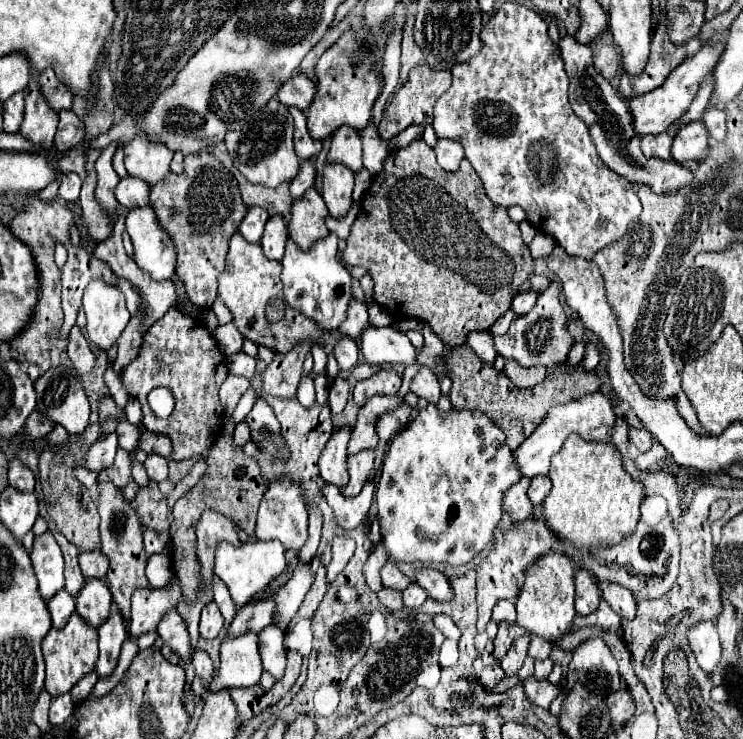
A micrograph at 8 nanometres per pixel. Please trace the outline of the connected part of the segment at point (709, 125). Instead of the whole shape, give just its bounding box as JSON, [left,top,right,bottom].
[701,106,727,140]

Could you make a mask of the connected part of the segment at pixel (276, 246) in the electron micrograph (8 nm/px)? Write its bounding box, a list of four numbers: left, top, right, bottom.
[261,214,287,260]

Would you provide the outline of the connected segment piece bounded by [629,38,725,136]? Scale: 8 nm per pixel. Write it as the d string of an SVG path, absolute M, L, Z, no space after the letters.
M725 38L721 42L703 46L695 56L685 58L671 74L669 78L659 86L659 90L651 90L649 94L641 94L637 98L631 98L629 102L629 112L633 118L633 128L635 132L639 132L639 136L647 136L647 134L659 134L669 130L671 124L679 122L681 116L687 112L691 100L695 98L699 86L703 84L705 76L711 74L719 62L719 56L725 50Z

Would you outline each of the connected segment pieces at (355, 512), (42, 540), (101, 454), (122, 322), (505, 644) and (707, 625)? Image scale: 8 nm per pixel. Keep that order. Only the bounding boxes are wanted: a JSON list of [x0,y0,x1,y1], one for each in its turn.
[[323,482,373,530],[31,532,63,600],[87,434,117,472],[83,280,131,350],[495,622,517,660],[687,620,721,674]]

